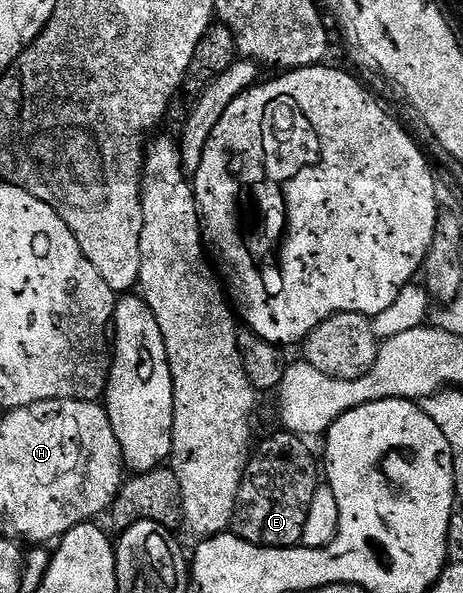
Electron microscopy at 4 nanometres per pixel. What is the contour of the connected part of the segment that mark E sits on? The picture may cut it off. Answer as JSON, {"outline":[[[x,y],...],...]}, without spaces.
{"outline":[[[279,433],[264,439],[251,452],[248,467],[238,489],[238,497],[234,505],[234,517],[231,530],[240,539],[250,541],[256,547],[295,547],[300,543],[302,529],[306,529],[306,513],[310,513],[310,501],[318,486],[318,459],[312,456],[305,440],[299,435]]]}

